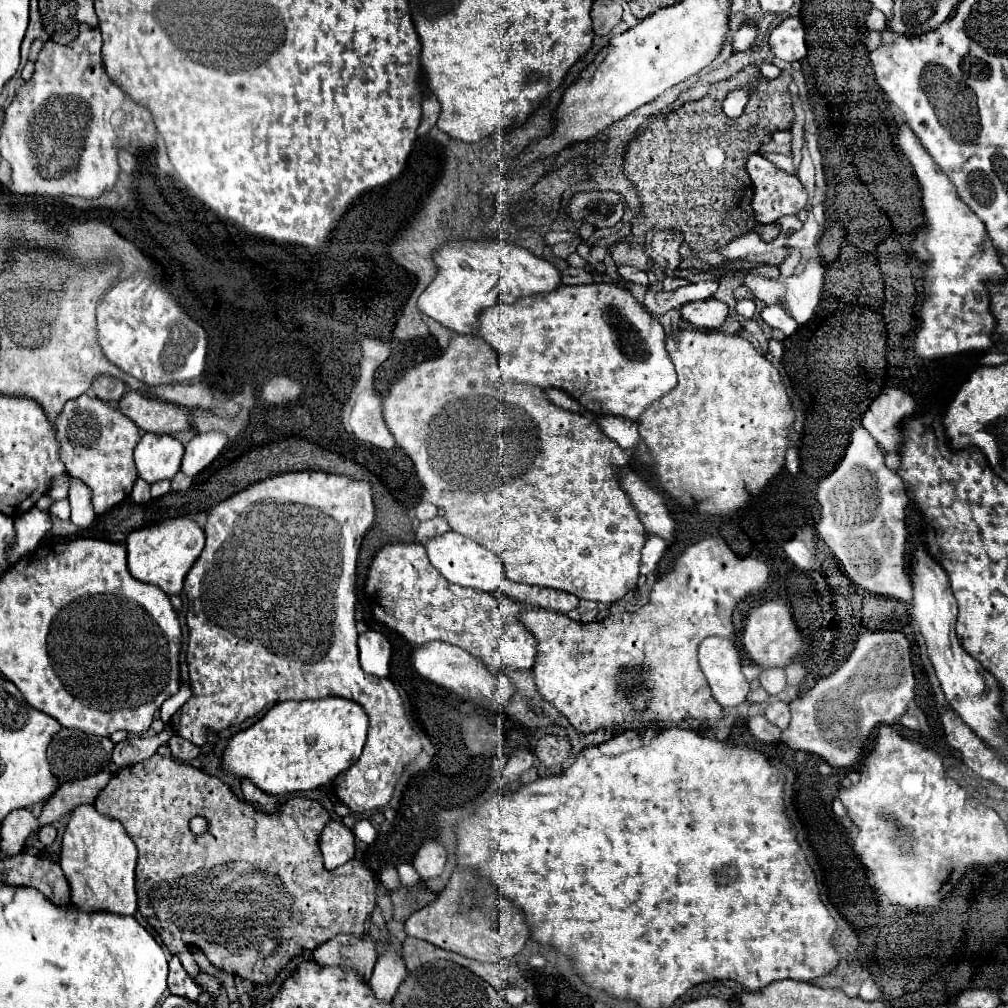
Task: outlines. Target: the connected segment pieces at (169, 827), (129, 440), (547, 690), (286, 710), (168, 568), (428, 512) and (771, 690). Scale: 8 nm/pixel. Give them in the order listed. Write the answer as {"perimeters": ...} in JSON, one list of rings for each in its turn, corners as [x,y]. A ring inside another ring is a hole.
{"perimeters":[[[[155,753],[141,763],[119,769],[97,795],[95,807],[101,815],[119,819],[133,839],[139,851],[139,913],[191,975],[199,973],[193,957],[193,947],[197,947],[215,967],[241,975],[251,983],[269,983],[285,967],[287,959],[303,949],[313,951],[339,933],[363,935],[375,907],[373,873],[361,861],[353,859],[333,871],[323,867],[319,837],[331,815],[317,801],[293,797],[283,803],[279,815],[259,815],[245,801],[239,801],[221,779]],[[197,815],[209,823],[203,835],[193,835],[189,829],[189,821]],[[295,911],[303,913],[303,925],[291,923],[289,917]]],[[[83,395],[65,403],[57,423],[59,459],[67,475],[83,481],[91,491],[91,503],[97,515],[127,499],[137,481],[133,449],[141,439],[141,431],[119,409],[107,401]]],[[[705,537],[689,545],[675,563],[673,571],[653,585],[649,603],[635,613],[617,613],[593,623],[573,621],[567,615],[547,609],[525,609],[519,615],[523,625],[539,641],[533,667],[535,685],[545,701],[561,711],[577,731],[591,733],[597,729],[623,727],[637,733],[643,727],[655,725],[663,731],[675,727],[683,719],[723,719],[723,707],[713,699],[699,667],[697,647],[709,635],[729,637],[733,633],[735,605],[749,595],[759,595],[771,573],[759,559],[737,557],[719,537]]],[[[343,697],[315,701],[281,701],[263,719],[245,731],[235,733],[221,759],[225,775],[249,779],[263,793],[287,795],[331,785],[361,755],[367,739],[369,719],[361,705]]],[[[177,517],[163,523],[155,523],[155,527],[145,527],[143,531],[133,531],[131,535],[127,535],[125,547],[127,567],[135,579],[157,585],[167,595],[179,595],[183,591],[185,575],[189,573],[189,569],[205,547],[205,533],[195,521],[187,517]]],[[[421,501],[421,503],[417,505],[415,513],[417,513],[417,519],[419,519],[419,521],[429,521],[429,519],[437,517],[437,507],[431,505],[431,503],[427,503],[427,501]]],[[[763,669],[759,683],[769,695],[779,695],[785,689],[785,671],[783,669]]]]}

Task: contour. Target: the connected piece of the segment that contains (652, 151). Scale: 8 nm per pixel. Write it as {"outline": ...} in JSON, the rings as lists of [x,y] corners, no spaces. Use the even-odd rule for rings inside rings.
{"outline":[[[745,67],[739,75],[713,83],[709,93],[699,99],[681,105],[665,119],[655,119],[647,131],[643,131],[625,149],[625,175],[637,187],[643,213],[633,219],[631,243],[613,245],[611,257],[617,265],[633,265],[649,271],[651,257],[643,249],[647,231],[653,229],[679,229],[685,235],[681,245],[681,259],[697,255],[697,251],[717,251],[743,231],[757,229],[763,239],[771,241],[779,235],[779,227],[759,225],[751,219],[751,179],[745,173],[747,155],[757,153],[761,145],[771,141],[773,131],[787,129],[795,114],[790,98],[789,84],[792,74],[782,71],[770,81],[761,81],[757,67]],[[745,83],[757,83],[751,91],[751,99],[745,105],[745,113],[735,121],[721,111],[721,101],[729,91]]]}

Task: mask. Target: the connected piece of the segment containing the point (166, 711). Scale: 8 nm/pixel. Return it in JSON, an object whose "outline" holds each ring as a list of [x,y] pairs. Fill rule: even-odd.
{"outline":[[[181,683],[179,691],[161,705],[161,721],[167,725],[169,719],[171,719],[171,715],[173,715],[189,697],[191,697],[191,685],[189,685],[189,683]]]}

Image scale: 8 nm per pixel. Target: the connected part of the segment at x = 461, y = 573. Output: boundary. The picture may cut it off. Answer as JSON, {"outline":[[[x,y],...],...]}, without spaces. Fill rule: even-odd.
{"outline":[[[447,531],[443,535],[431,537],[425,541],[425,549],[429,555],[429,561],[437,567],[437,571],[451,583],[461,587],[471,587],[479,591],[497,591],[505,579],[503,563],[495,557],[495,553],[487,551],[479,543],[471,541],[469,537],[463,537],[455,531]]]}

